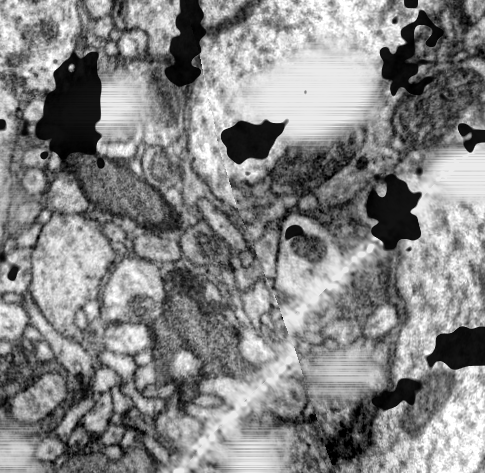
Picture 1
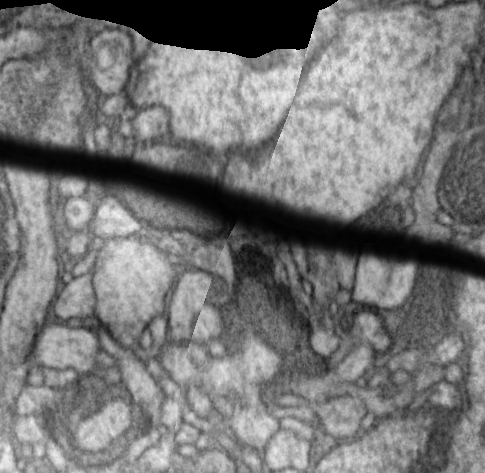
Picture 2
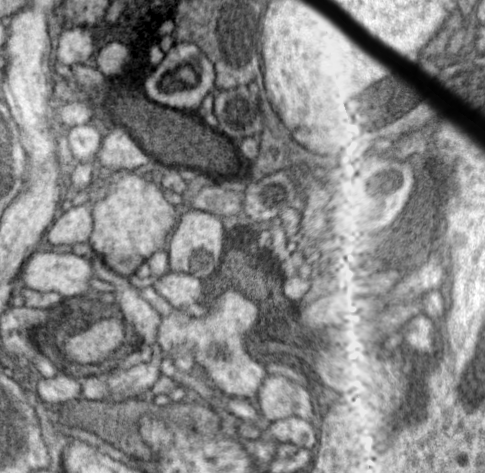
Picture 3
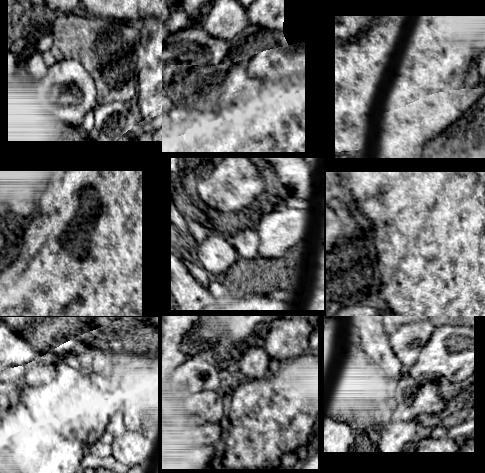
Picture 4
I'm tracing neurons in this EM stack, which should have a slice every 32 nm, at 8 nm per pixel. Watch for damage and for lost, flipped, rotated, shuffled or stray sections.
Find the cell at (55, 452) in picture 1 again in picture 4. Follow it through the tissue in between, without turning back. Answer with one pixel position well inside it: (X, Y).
(246, 245)

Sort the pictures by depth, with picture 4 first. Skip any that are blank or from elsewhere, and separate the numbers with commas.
4, 3, 2, 1

